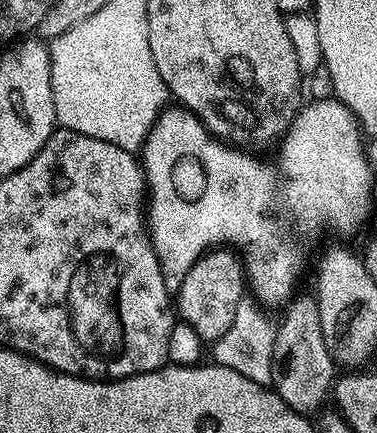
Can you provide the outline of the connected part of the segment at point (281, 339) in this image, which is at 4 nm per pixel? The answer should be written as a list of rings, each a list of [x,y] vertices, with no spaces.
[[[315,296],[298,297],[287,302],[288,310],[276,325],[270,385],[275,396],[281,397],[294,411],[305,415],[316,412],[319,414],[325,408],[324,400],[327,397],[329,400],[333,392],[338,366],[332,360],[330,351],[326,347],[326,339],[322,335],[322,319],[318,315]]]

